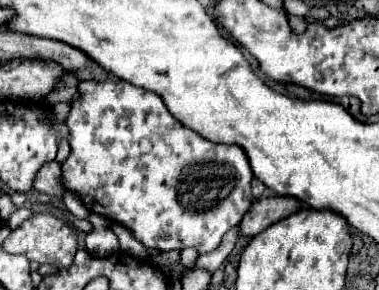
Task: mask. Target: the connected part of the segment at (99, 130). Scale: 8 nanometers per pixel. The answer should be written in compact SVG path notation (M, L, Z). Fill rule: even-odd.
M106 80L106 82L80 82L78 84L80 96L70 104L70 116L66 118L68 126L68 144L70 144L70 156L60 164L60 182L66 190L74 192L80 196L80 200L86 204L86 208L98 216L104 216L108 220L114 220L122 224L124 228L132 230L136 234L136 240L142 242L148 250L158 250L158 252L168 252L168 250L184 250L184 248L196 248L200 254L212 252L218 248L222 236L240 222L240 218L248 212L252 206L252 194L250 194L250 182L254 178L248 158L242 152L240 146L226 146L226 144L214 144L194 130L182 126L172 114L168 114L168 108L160 100L158 94L148 92L144 88L132 86L130 82L124 80Z

